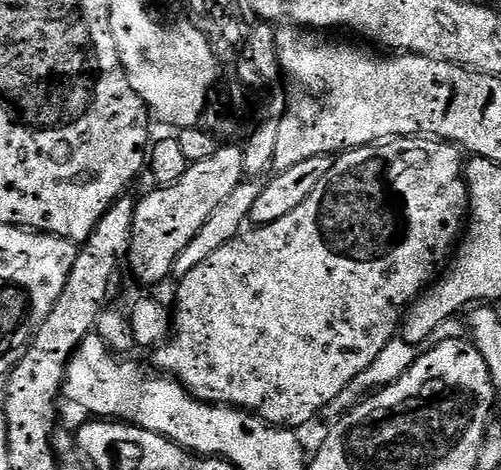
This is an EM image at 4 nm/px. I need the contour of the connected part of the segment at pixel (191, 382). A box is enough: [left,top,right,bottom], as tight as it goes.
[153,136,470,430]

